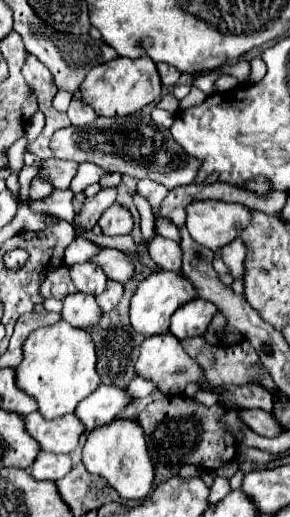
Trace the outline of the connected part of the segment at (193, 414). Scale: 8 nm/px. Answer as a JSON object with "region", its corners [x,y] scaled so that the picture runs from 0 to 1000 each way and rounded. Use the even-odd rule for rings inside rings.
{"region":[[[597,766],[597,770],[562,770],[521,778],[472,809],[486,820],[514,874],[534,890],[534,940],[562,928],[583,928],[590,921],[610,921],[617,905],[631,897],[679,897],[714,909],[748,909],[755,901],[783,897],[790,890],[810,886],[817,855],[810,847],[783,843],[769,832],[755,809],[769,805],[769,789],[755,781],[734,785],[700,785],[679,781],[652,770],[631,766]]]}

